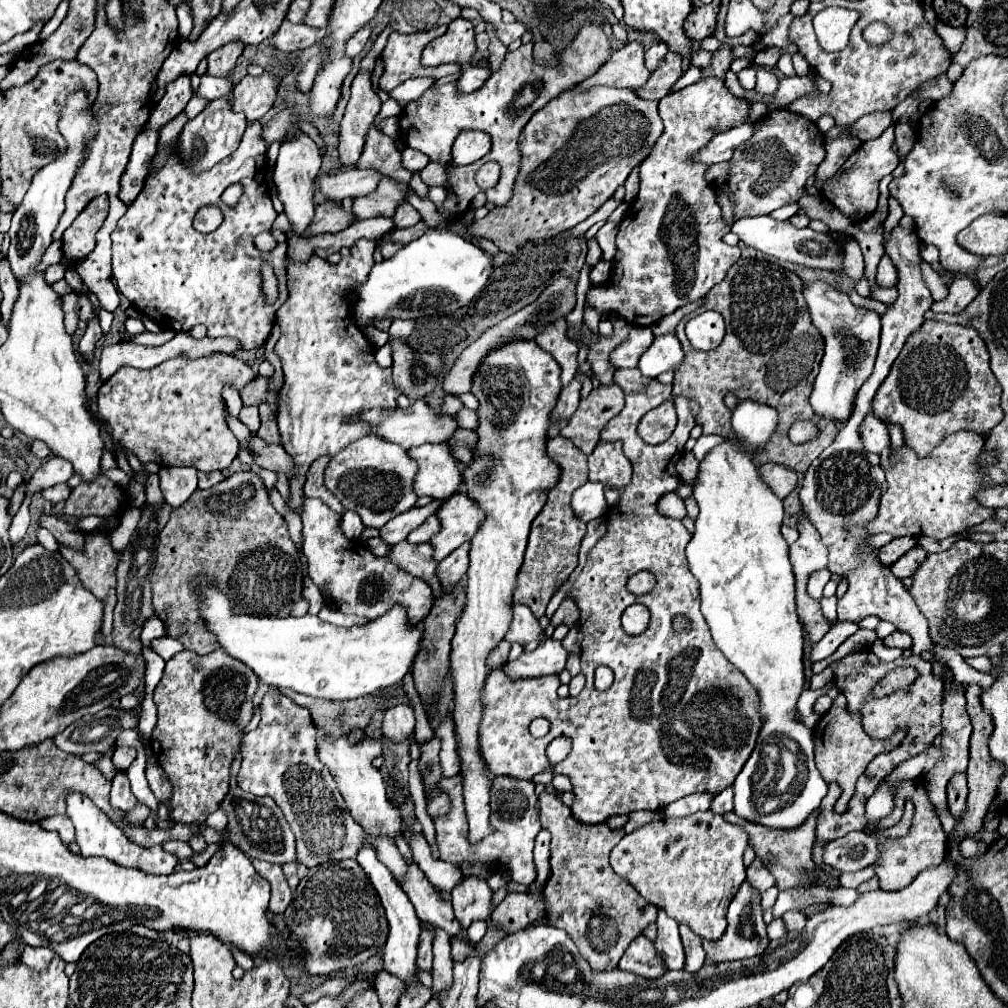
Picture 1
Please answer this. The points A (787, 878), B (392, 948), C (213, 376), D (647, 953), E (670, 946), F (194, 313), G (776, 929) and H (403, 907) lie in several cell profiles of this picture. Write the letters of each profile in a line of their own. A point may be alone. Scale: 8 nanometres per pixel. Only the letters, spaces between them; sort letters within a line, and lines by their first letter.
A
B H
C
D
E
F
G

